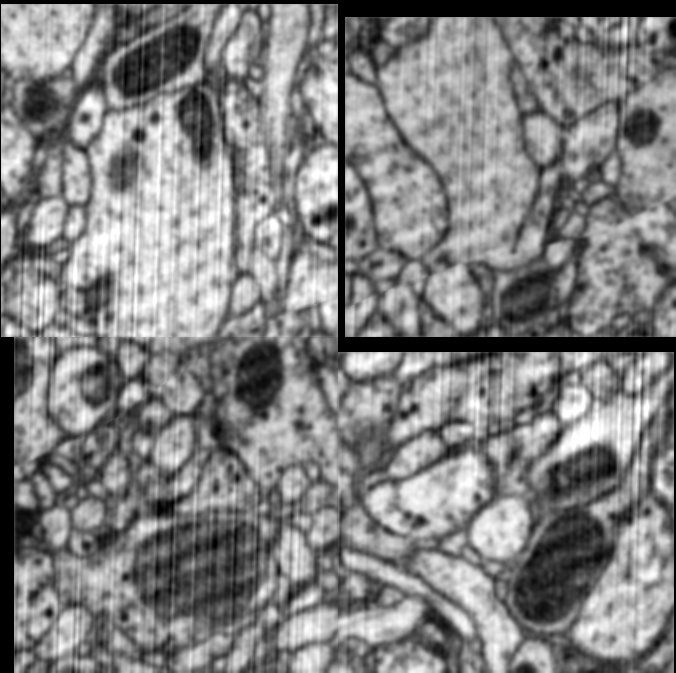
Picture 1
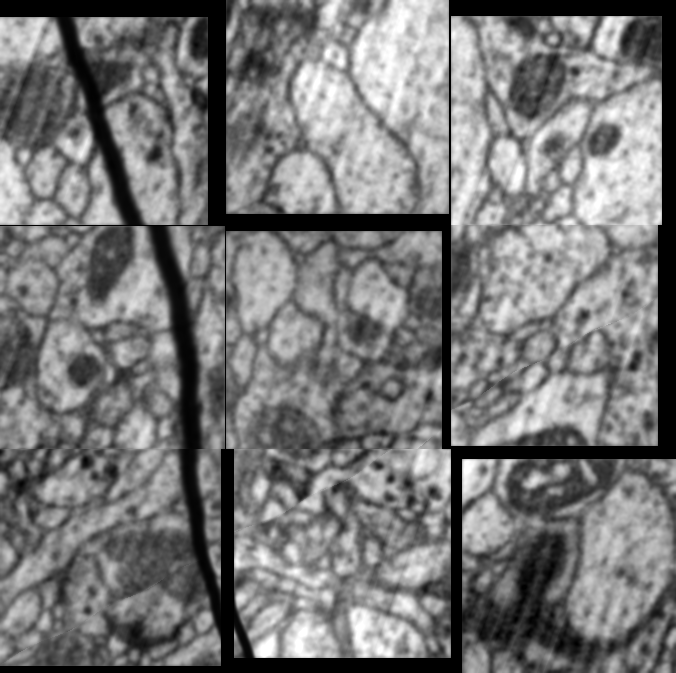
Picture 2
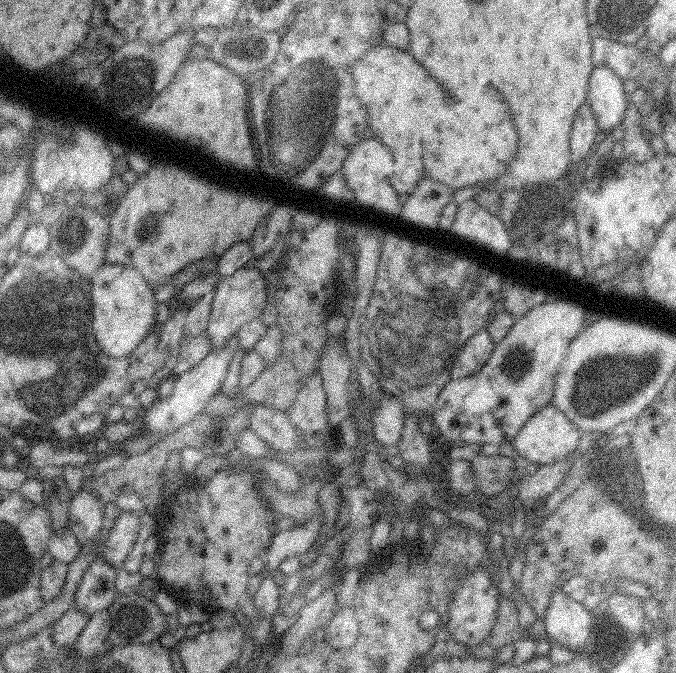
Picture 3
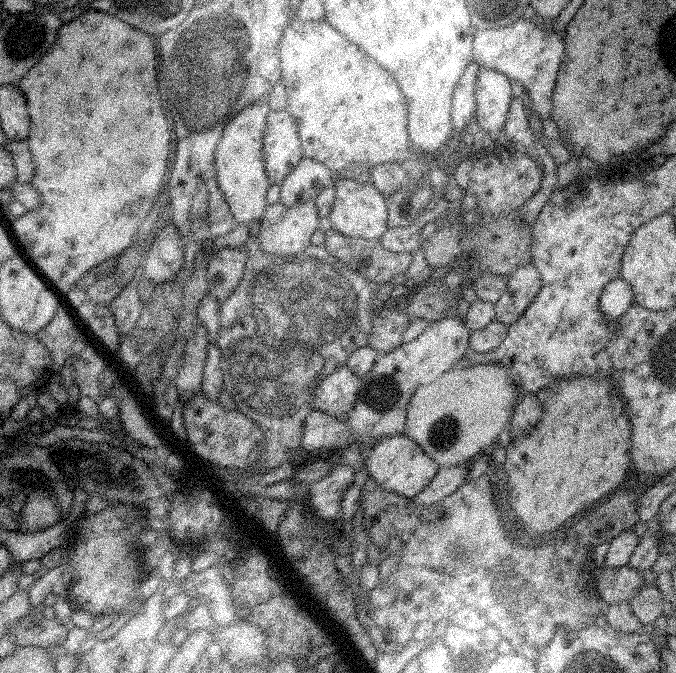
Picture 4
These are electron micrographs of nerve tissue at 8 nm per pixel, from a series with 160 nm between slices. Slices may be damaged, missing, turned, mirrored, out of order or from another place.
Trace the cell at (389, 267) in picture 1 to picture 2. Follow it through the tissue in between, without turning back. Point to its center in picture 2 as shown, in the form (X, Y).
(427, 62)

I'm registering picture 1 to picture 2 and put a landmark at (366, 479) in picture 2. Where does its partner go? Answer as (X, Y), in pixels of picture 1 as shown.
(390, 511)

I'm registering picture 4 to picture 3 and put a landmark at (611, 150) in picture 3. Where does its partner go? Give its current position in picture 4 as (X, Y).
(496, 131)

